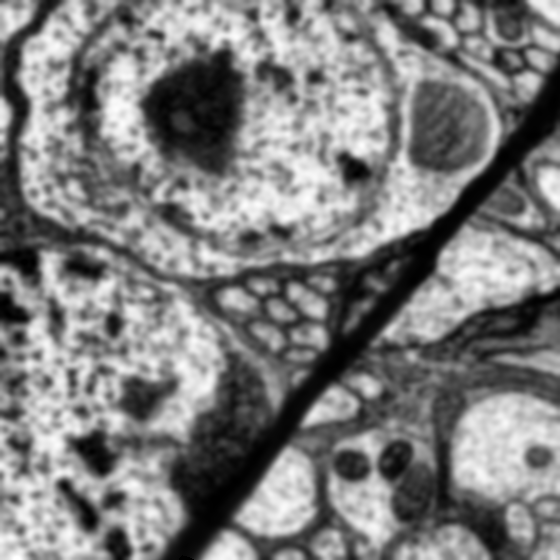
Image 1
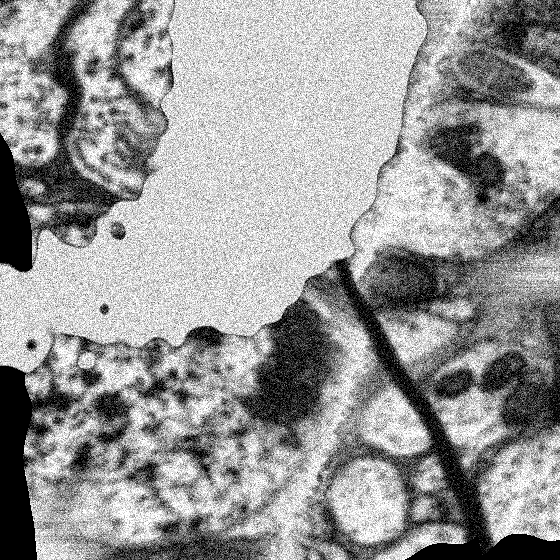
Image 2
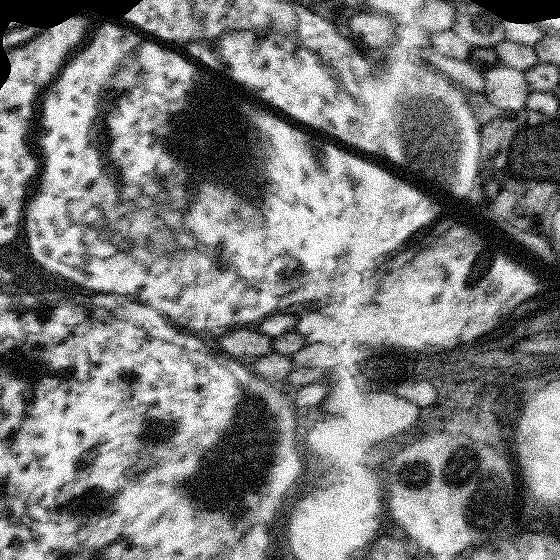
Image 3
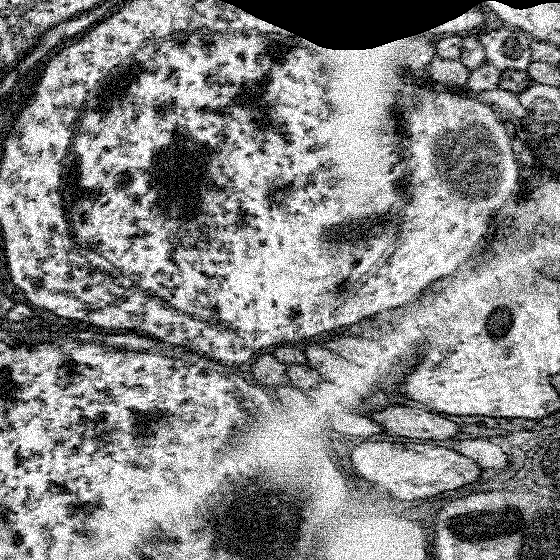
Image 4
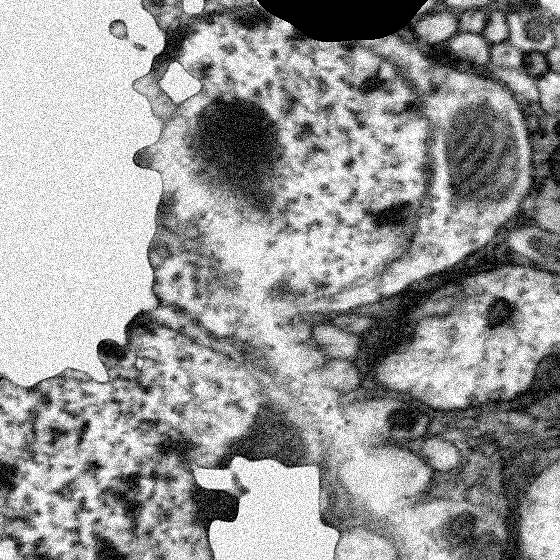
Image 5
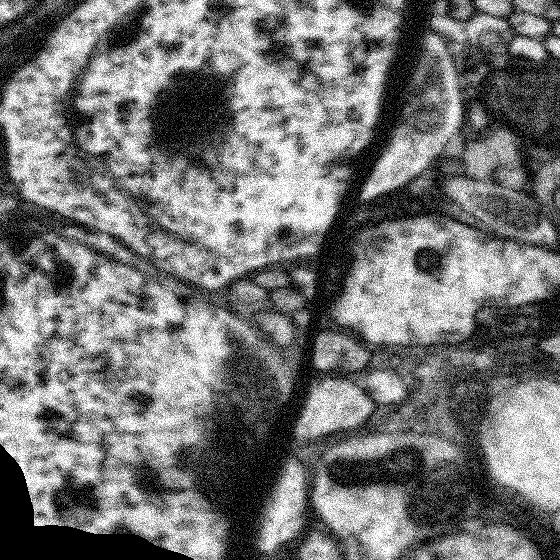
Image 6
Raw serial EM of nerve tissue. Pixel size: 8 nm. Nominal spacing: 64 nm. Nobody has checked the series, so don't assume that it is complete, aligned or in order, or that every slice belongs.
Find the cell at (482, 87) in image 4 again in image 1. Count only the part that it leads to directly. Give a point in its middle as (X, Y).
(476, 45)

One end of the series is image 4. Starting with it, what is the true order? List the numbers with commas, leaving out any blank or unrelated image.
4, 6, 5, 1, 3, 2

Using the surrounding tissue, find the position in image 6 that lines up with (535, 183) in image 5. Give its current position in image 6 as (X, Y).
(460, 112)

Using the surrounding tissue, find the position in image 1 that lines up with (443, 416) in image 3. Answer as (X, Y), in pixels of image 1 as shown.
(382, 408)

